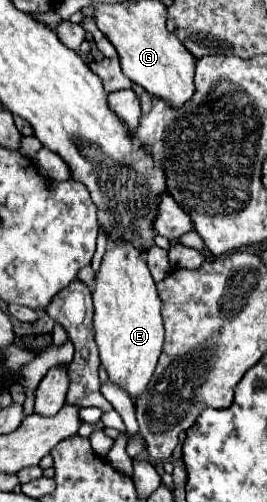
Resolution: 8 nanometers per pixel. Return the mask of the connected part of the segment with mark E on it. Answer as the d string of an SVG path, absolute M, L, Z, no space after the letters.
M116 240L116 246L110 246L106 250L102 264L96 272L96 288L92 292L92 298L94 298L94 332L96 332L94 338L100 350L100 362L106 368L108 378L126 388L136 398L140 392L144 392L154 374L164 340L162 300L158 300L156 284L152 280L146 260L142 258L142 252L138 252L138 248L126 244L124 240Z

